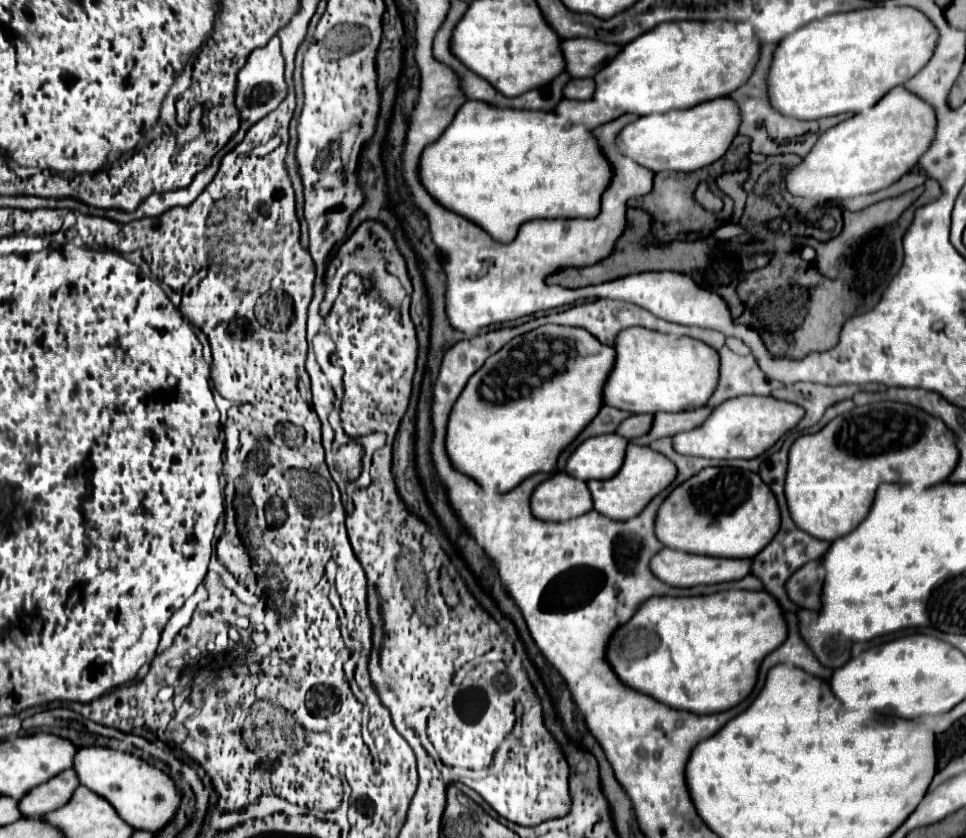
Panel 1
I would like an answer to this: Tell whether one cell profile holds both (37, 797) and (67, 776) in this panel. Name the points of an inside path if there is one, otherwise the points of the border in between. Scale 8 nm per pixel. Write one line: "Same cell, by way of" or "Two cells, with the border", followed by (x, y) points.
Same cell, by way of (60, 798)

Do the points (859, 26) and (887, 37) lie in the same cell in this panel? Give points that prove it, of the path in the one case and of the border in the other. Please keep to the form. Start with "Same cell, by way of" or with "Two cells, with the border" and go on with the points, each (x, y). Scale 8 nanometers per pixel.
Same cell, by way of (858, 29)

